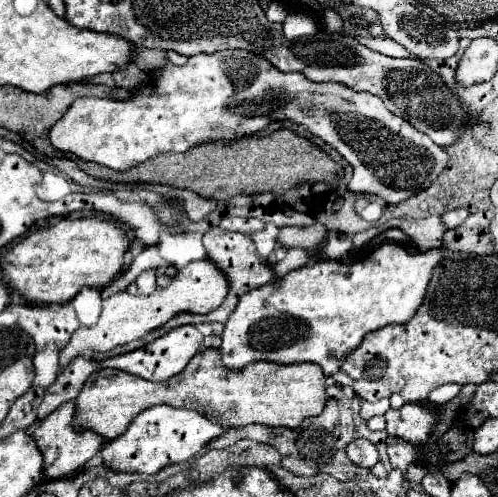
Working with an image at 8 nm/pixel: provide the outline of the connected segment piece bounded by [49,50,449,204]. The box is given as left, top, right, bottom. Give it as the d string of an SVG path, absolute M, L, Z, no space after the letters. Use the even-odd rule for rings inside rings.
M225 50L217 54L191 56L187 66L167 64L161 78L133 92L129 100L115 102L109 98L77 98L65 116L51 128L49 138L57 150L71 152L81 160L91 160L107 168L127 170L141 164L155 154L187 152L195 144L207 140L233 140L265 130L271 122L291 122L305 126L311 134L331 144L355 170L347 188L351 192L365 192L383 198L389 204L403 202L435 182L447 164L447 152L429 140L427 134L415 130L407 120L391 114L379 96L355 92L345 84L311 82L301 72L281 72L263 56L247 50Z

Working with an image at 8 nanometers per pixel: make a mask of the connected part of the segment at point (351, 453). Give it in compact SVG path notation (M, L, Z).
M357 438L347 446L347 456L351 458L351 462L355 462L357 466L363 468L373 468L379 462L379 452L375 448L375 444L371 444L365 438Z

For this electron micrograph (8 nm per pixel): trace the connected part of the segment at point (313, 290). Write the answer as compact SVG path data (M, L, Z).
M385 242L365 260L359 260L355 264L343 264L339 260L321 260L311 266L291 270L287 276L273 280L271 284L265 284L261 288L255 288L247 292L243 300L239 300L221 334L223 342L219 350L223 354L223 364L229 370L239 370L255 360L267 360L277 364L311 362L319 364L325 376L333 376L341 368L343 360L355 348L359 348L365 334L389 324L407 324L415 316L415 312L423 304L423 296L433 276L433 268L441 262L443 254L449 252L449 248L441 246L427 252L409 254L401 244Z

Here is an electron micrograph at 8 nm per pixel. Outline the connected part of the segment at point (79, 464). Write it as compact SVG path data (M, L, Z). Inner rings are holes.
M65 402L61 404L55 412L51 412L45 420L39 422L39 426L35 430L31 430L31 436L37 440L37 446L43 454L43 474L47 480L57 480L57 478L65 478L75 474L77 470L81 470L105 444L103 436L95 434L95 432L83 432L77 430L73 426L73 418L75 418L75 404L73 402Z

